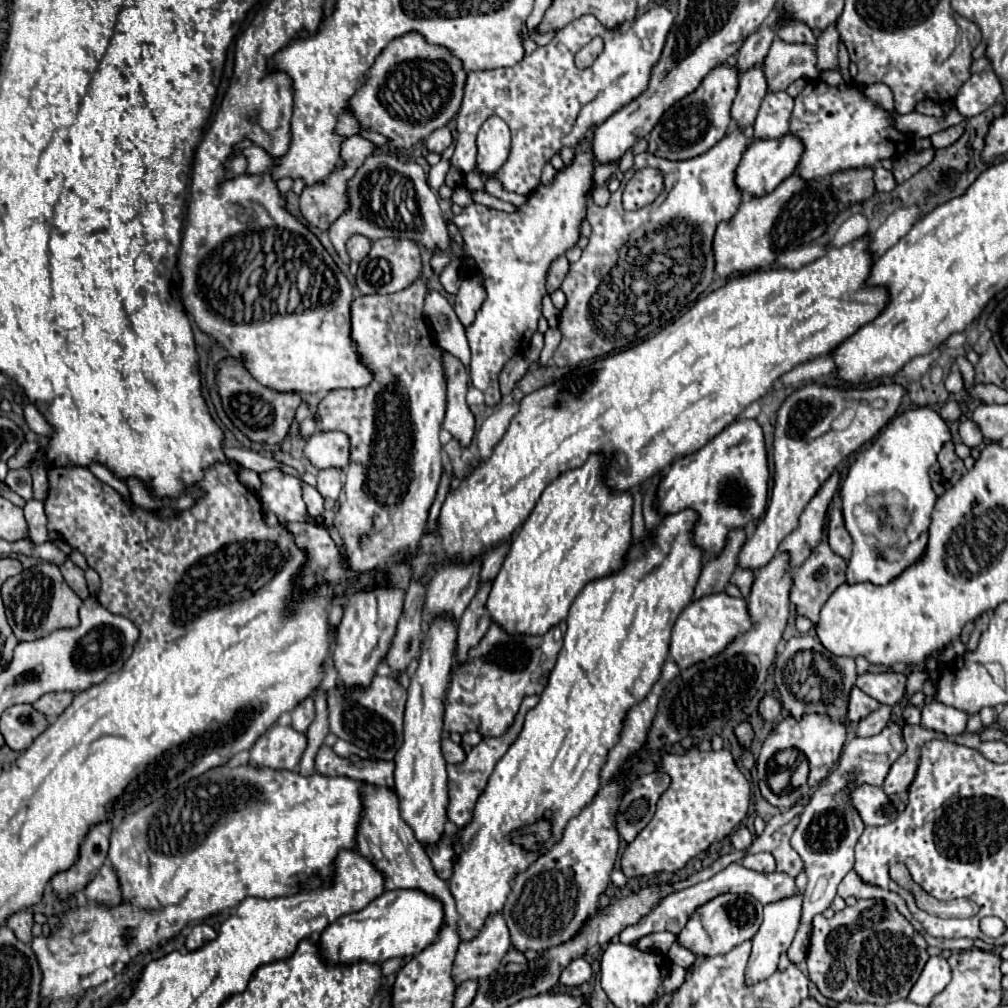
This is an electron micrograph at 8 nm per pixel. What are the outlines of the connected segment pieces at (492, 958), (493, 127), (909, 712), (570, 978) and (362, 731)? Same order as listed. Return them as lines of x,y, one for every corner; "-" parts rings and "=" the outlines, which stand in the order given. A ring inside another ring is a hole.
493,912
481,932
467,942
461,942
455,964
453,978
457,984
471,978
485,978
497,970
501,958
509,950
509,930
501,912
=
491,116
483,122
477,136
477,170
483,174
497,174
507,162
511,152
511,130
509,126
=
907,706
903,710
903,718
899,722
901,724
919,724
921,722
921,710
915,706
=
577,958
573,960
563,972
561,972
561,984
569,986
569,988
577,988
583,982
587,982
591,978
591,966
587,960
=
375,676
369,688
335,686
327,690
329,728
331,732
359,748
367,748
375,760
393,760
403,744
403,712
407,690
389,676

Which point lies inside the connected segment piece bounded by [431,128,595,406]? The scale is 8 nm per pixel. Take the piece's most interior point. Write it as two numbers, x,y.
512,252

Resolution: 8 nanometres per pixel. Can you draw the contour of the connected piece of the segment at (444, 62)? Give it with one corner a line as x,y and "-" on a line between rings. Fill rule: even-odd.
411,32
393,40
383,50
383,56
375,60
363,88
351,100
351,108
365,128
385,134
397,148
409,148
419,138
427,138
433,130
447,126
463,100
465,78
467,72
451,52
427,44
423,36

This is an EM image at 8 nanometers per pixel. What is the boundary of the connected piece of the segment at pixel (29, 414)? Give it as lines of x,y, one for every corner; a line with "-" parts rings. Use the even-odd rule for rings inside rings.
33,404
25,406
25,422
39,436
53,436
55,434
55,428
41,416
41,412

